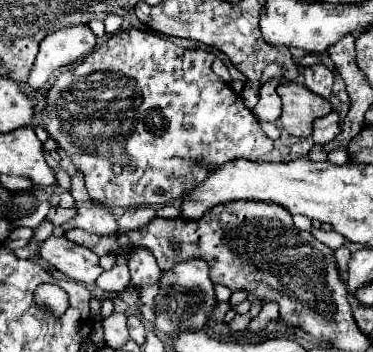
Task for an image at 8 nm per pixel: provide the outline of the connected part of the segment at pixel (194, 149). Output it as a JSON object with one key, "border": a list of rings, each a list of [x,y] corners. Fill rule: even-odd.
{"border":[[[127,29],[127,31],[119,31],[119,33],[107,37],[77,67],[65,69],[57,75],[55,83],[45,93],[45,105],[43,105],[43,111],[41,111],[41,121],[45,123],[45,131],[49,133],[49,137],[57,141],[57,145],[71,157],[75,167],[85,175],[87,193],[95,203],[101,203],[109,209],[113,209],[113,207],[131,209],[131,207],[165,205],[171,199],[179,199],[179,197],[187,195],[189,191],[193,191],[195,187],[199,187],[203,183],[203,179],[207,179],[207,169],[221,167],[227,161],[239,159],[239,157],[257,161],[273,149],[273,141],[263,133],[263,129],[261,129],[257,117],[253,115],[253,111],[249,111],[243,105],[241,95],[233,93],[233,89],[221,77],[217,77],[213,73],[213,69],[211,69],[213,61],[215,61],[215,53],[207,53],[207,51],[201,51],[201,49],[181,49],[165,35],[149,33],[149,31],[143,31],[143,29]]]}

